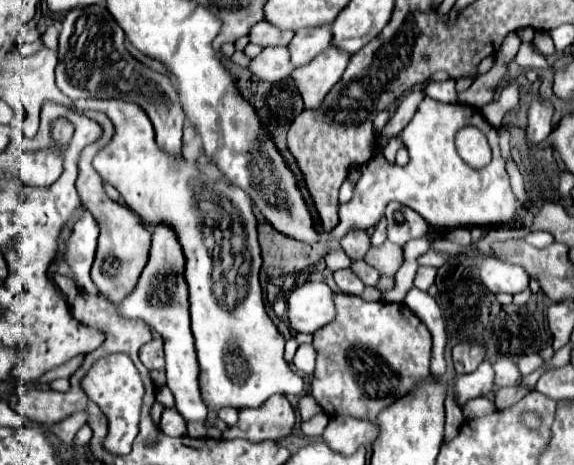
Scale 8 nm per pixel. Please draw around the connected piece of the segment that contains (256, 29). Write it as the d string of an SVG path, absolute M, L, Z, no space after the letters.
M260 21L250 29L250 43L260 45L260 47L276 47L276 45L284 47L290 43L292 37L294 37L292 31L280 31L268 25L266 21Z

